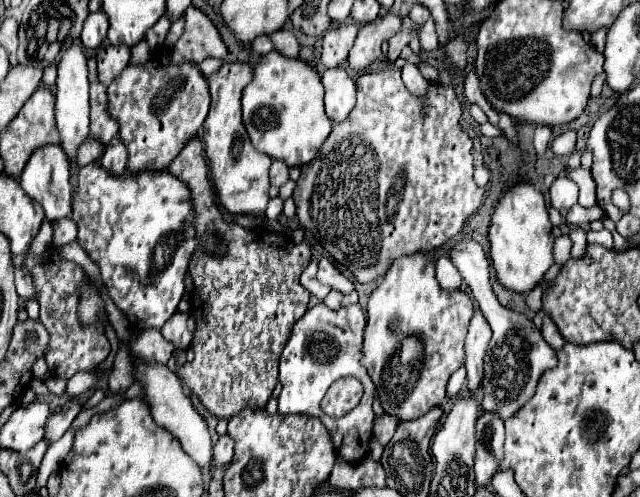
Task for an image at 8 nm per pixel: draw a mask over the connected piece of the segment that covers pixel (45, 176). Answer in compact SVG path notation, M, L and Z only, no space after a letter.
M45 145L43 149L37 149L31 155L31 161L25 165L25 171L21 173L19 183L21 183L23 191L43 207L47 221L57 223L71 215L71 193L73 193L71 163L59 145Z

